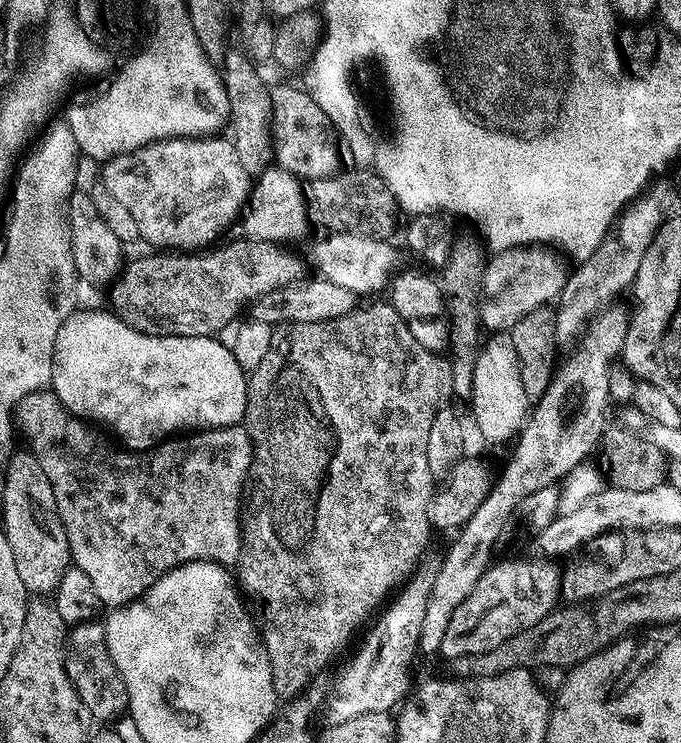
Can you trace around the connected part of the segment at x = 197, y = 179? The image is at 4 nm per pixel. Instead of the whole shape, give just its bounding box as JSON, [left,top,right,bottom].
[101,137,250,250]

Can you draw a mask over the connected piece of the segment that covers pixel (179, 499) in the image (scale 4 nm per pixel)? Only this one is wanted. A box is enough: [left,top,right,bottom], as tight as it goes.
[14,390,250,609]

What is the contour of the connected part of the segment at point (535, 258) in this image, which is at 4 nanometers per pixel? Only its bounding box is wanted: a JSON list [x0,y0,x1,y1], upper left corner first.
[478,250,561,334]

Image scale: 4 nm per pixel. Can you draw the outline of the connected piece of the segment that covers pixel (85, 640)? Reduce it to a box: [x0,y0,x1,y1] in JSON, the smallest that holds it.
[64,621,129,722]

